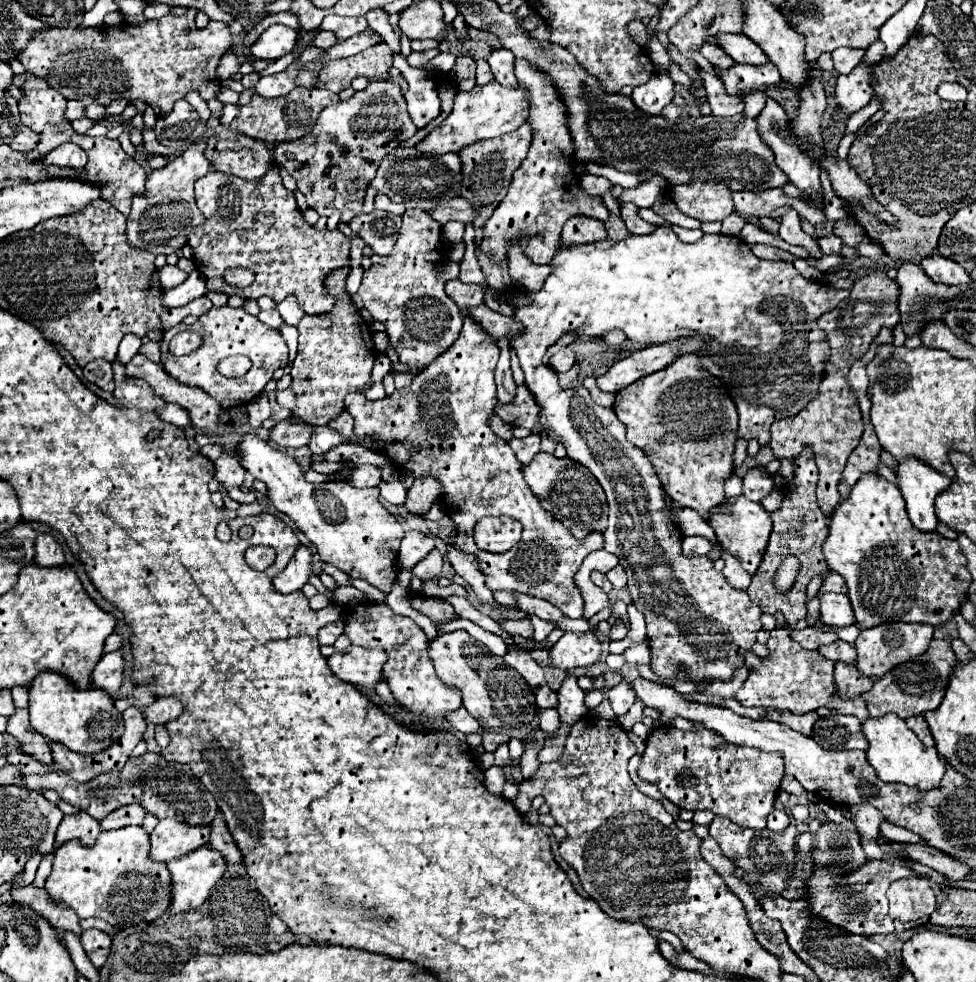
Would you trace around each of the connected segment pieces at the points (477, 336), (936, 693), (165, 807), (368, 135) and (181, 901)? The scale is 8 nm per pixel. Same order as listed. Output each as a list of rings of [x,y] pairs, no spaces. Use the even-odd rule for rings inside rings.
[[[466,317],[452,349],[420,371],[408,387],[396,389],[392,395],[378,401],[366,399],[364,393],[350,393],[346,397],[346,411],[356,421],[354,441],[374,451],[388,451],[394,463],[412,471],[414,477],[432,473],[442,481],[440,501],[456,523],[454,547],[476,555],[490,591],[516,589],[550,601],[568,617],[582,617],[584,603],[580,589],[576,589],[574,575],[588,553],[604,547],[604,539],[598,531],[590,533],[586,539],[574,539],[558,519],[544,511],[528,489],[514,451],[488,427],[488,417],[494,415],[494,405],[498,401],[494,385],[498,355],[500,349],[496,347],[496,339]],[[501,515],[516,517],[524,525],[520,543],[504,555],[478,549],[472,539],[472,529],[478,520]]]
[[[932,639],[932,649],[922,653],[920,657],[914,657],[912,661],[906,661],[904,665],[896,665],[896,669],[888,671],[884,677],[872,677],[874,685],[868,693],[862,695],[862,699],[868,703],[870,717],[882,717],[886,713],[896,713],[902,719],[908,719],[912,715],[922,715],[926,711],[932,711],[940,705],[948,675],[952,667],[956,665],[956,655],[950,649],[948,639]]]
[[[14,751],[8,753],[8,763],[16,765],[26,775],[26,787],[40,791],[40,789],[54,789],[58,791],[60,799],[66,803],[88,811],[94,819],[102,819],[114,809],[128,805],[128,803],[140,803],[148,813],[158,815],[160,819],[170,817],[180,823],[188,825],[208,825],[212,823],[216,815],[216,801],[214,795],[204,789],[202,781],[196,779],[188,765],[182,763],[170,763],[160,753],[144,753],[140,757],[130,757],[120,773],[104,773],[96,777],[96,781],[88,781],[88,785],[80,785],[78,781],[72,781],[68,773],[60,773],[56,765],[40,765],[36,757],[28,757],[26,753]]]
[[[370,81],[366,89],[356,91],[350,99],[328,105],[320,113],[320,117],[318,117],[314,129],[308,133],[308,137],[276,143],[272,147],[272,153],[274,153],[274,161],[284,165],[288,169],[288,173],[296,179],[296,185],[304,193],[308,205],[312,209],[316,209],[320,215],[328,217],[334,209],[340,209],[340,211],[352,209],[354,213],[360,213],[368,183],[376,175],[376,163],[380,163],[384,155],[388,155],[402,141],[410,139],[416,131],[418,129],[406,111],[406,101],[404,101],[400,85],[396,85],[392,81]]]
[[[202,845],[200,849],[188,853],[186,857],[180,857],[176,861],[168,863],[168,869],[172,873],[172,903],[168,913],[180,913],[180,911],[190,911],[198,909],[208,893],[214,889],[214,885],[220,881],[220,877],[226,871],[226,859],[220,851],[212,849],[210,845]]]

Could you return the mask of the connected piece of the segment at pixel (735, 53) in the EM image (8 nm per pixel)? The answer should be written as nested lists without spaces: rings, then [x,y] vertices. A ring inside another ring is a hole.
[[[720,33],[716,35],[718,45],[736,61],[744,65],[766,65],[768,57],[764,57],[764,51],[752,43],[742,33]]]

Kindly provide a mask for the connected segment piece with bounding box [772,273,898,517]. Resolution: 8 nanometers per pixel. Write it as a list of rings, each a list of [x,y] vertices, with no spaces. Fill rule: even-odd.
[[[872,273],[864,279],[854,281],[850,289],[850,301],[842,301],[840,305],[846,305],[846,309],[836,307],[818,319],[818,329],[826,333],[828,345],[830,345],[830,359],[824,363],[824,379],[820,381],[818,397],[812,399],[796,417],[784,417],[776,423],[772,423],[772,451],[776,459],[788,457],[794,459],[804,445],[812,445],[816,465],[820,469],[820,481],[818,481],[818,505],[824,515],[832,515],[834,507],[840,501],[838,493],[838,481],[844,471],[848,455],[856,449],[862,437],[862,419],[860,409],[854,391],[846,383],[846,375],[850,365],[860,359],[866,351],[872,339],[878,335],[882,327],[894,327],[898,323],[898,307],[894,307],[898,301],[898,283],[888,279],[886,273]]]

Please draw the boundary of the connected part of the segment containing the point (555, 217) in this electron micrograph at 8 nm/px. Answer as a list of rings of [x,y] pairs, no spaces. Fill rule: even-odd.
[[[516,59],[514,73],[518,77],[518,83],[528,89],[530,101],[528,123],[532,125],[532,145],[520,169],[516,169],[506,197],[500,201],[500,205],[484,225],[482,251],[490,253],[494,261],[500,261],[506,257],[508,241],[514,239],[522,245],[522,251],[534,263],[546,265],[550,263],[556,245],[560,243],[562,225],[570,217],[588,215],[600,221],[608,221],[610,211],[602,197],[586,195],[578,183],[578,177],[574,173],[574,145],[568,129],[566,107],[554,85],[550,83],[550,77],[532,69],[528,61],[522,59]],[[532,237],[538,237],[542,241],[542,247],[528,247]]]

